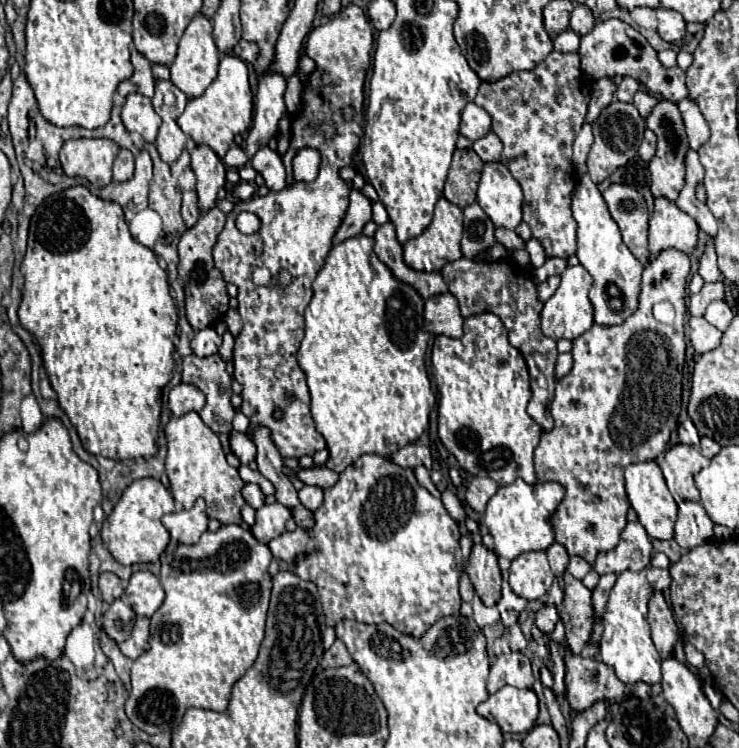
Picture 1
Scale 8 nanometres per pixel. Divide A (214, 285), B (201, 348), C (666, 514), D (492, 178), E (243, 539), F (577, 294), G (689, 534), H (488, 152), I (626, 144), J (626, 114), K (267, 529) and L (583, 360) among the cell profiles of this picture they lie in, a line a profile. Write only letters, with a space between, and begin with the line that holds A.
A
B
C
D
E
F
G
H
I J
K
L

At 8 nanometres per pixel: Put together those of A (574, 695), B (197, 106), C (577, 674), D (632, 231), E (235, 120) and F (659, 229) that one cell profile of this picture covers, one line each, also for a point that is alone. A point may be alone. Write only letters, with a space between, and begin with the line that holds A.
A C
B E
D
F

